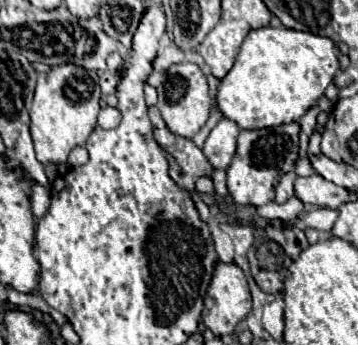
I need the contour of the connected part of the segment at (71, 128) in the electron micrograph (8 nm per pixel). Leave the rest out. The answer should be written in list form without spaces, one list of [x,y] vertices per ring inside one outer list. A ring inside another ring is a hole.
[[[51,66],[47,72],[37,74],[35,98],[31,106],[31,136],[35,142],[35,152],[39,162],[65,164],[69,152],[75,146],[83,146],[97,126],[99,114],[99,78],[97,72],[85,70],[81,66]]]

